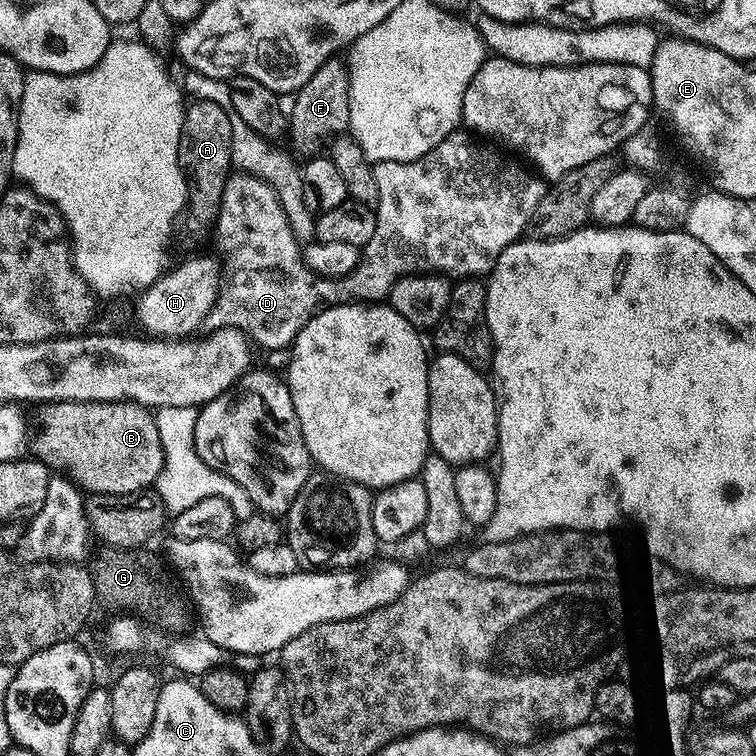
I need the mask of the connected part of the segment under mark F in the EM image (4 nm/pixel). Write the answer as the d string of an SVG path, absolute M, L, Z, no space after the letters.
M331 58L325 61L294 93L294 99L296 101L292 104L292 112L290 108L290 136L292 132L291 151L297 157L311 158L323 153L329 141L349 131L350 94L348 73L343 59Z

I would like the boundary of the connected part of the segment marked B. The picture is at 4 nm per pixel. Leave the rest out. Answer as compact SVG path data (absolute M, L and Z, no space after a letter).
M48 402L43 405L44 408L40 412L40 429L36 432L36 437L31 437L30 452L35 459L42 461L49 470L55 470L57 473L63 474L76 485L77 488L88 494L98 495L124 495L133 494L134 491L142 491L151 489L156 483L158 474L164 465L164 451L162 450L162 442L158 438L158 426L156 425L155 415L143 404L133 404L131 402L115 402L115 403L89 403L75 404L73 402Z

